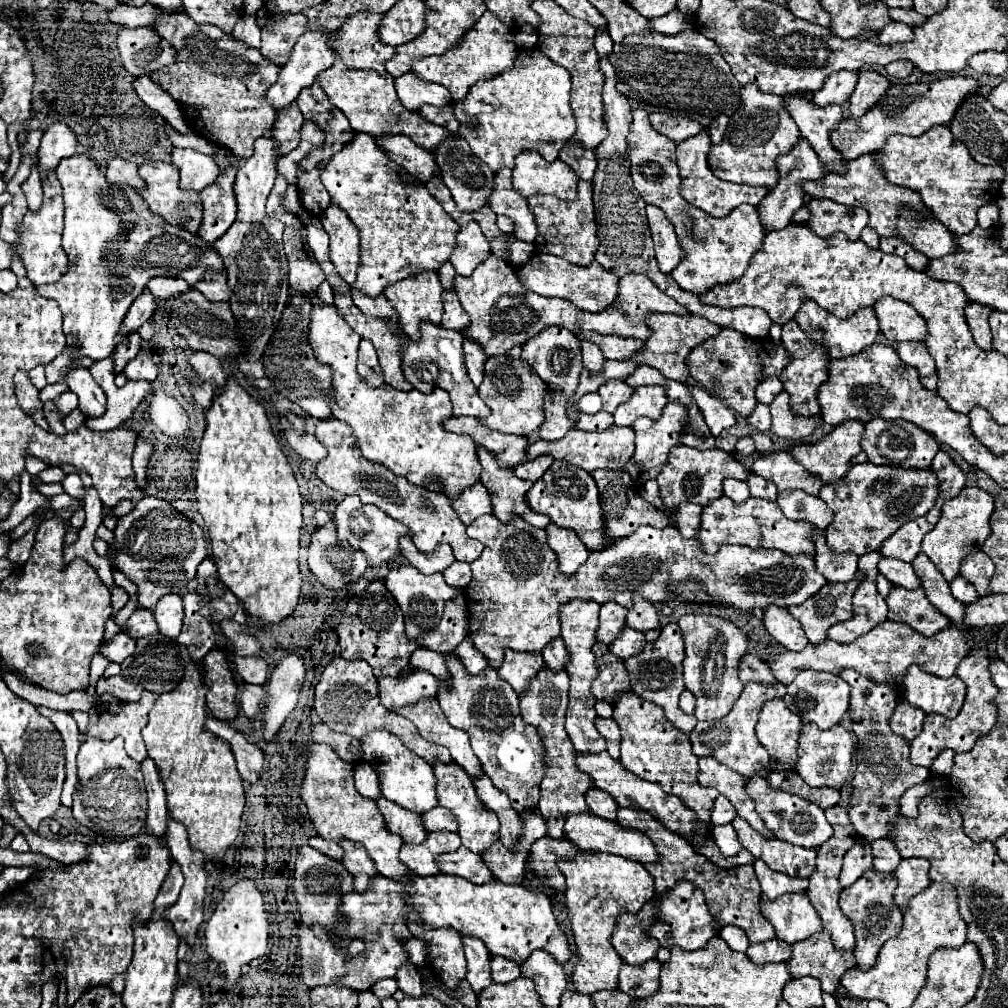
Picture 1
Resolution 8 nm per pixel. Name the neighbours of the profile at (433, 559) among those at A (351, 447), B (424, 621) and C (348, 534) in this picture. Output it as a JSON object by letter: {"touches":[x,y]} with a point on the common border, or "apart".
{"A":{"touches":[434,548]},"B":{"touches":[421,571]},"C":{"touches":[400,544]}}

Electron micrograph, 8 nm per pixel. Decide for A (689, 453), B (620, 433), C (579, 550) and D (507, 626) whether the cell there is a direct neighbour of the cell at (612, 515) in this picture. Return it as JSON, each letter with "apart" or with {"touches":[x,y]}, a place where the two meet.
{"A":{"touches":[665,517]},"B":{"touches":[606,468]},"C":"apart","D":{"touches":[639,527]}}

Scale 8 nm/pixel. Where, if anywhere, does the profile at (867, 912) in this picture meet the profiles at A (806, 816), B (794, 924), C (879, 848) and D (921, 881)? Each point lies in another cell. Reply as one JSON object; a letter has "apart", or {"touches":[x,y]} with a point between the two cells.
{"A":"apart","B":"apart","C":{"touches":[881,873]},"D":{"touches":[893,895]}}

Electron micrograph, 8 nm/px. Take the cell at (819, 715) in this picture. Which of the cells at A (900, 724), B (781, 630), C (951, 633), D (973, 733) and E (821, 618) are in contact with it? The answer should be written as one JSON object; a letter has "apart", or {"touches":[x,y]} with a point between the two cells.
{"A":"apart","B":"apart","C":{"touches":[814,669]},"D":"apart","E":"apart"}

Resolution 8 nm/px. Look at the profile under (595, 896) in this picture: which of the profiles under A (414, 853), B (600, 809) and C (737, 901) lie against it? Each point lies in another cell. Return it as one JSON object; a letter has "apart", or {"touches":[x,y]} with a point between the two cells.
{"A":"apart","B":"apart","C":{"touches":[653,880]}}

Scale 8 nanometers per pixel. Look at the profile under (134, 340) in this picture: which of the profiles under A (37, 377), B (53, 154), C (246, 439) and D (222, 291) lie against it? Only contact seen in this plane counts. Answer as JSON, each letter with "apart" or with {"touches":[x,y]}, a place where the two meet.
{"A":"apart","B":"apart","C":"apart","D":"apart"}

